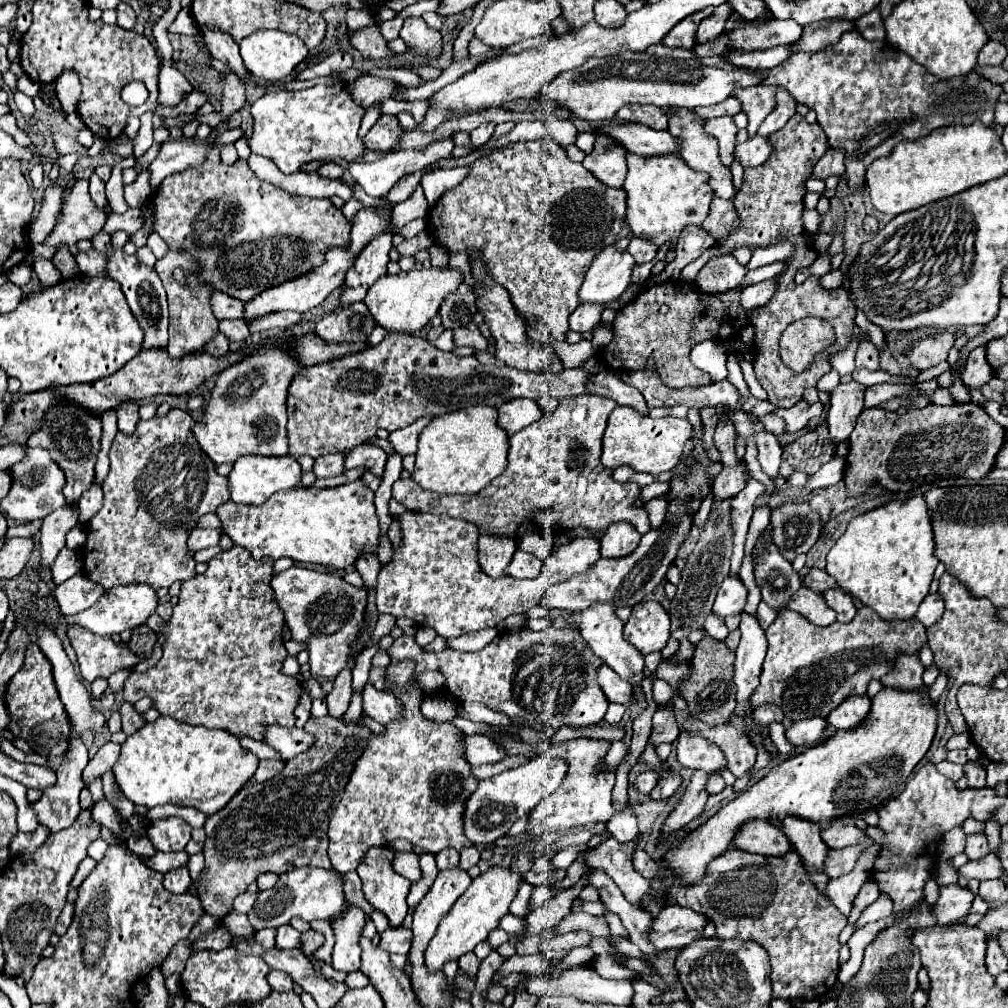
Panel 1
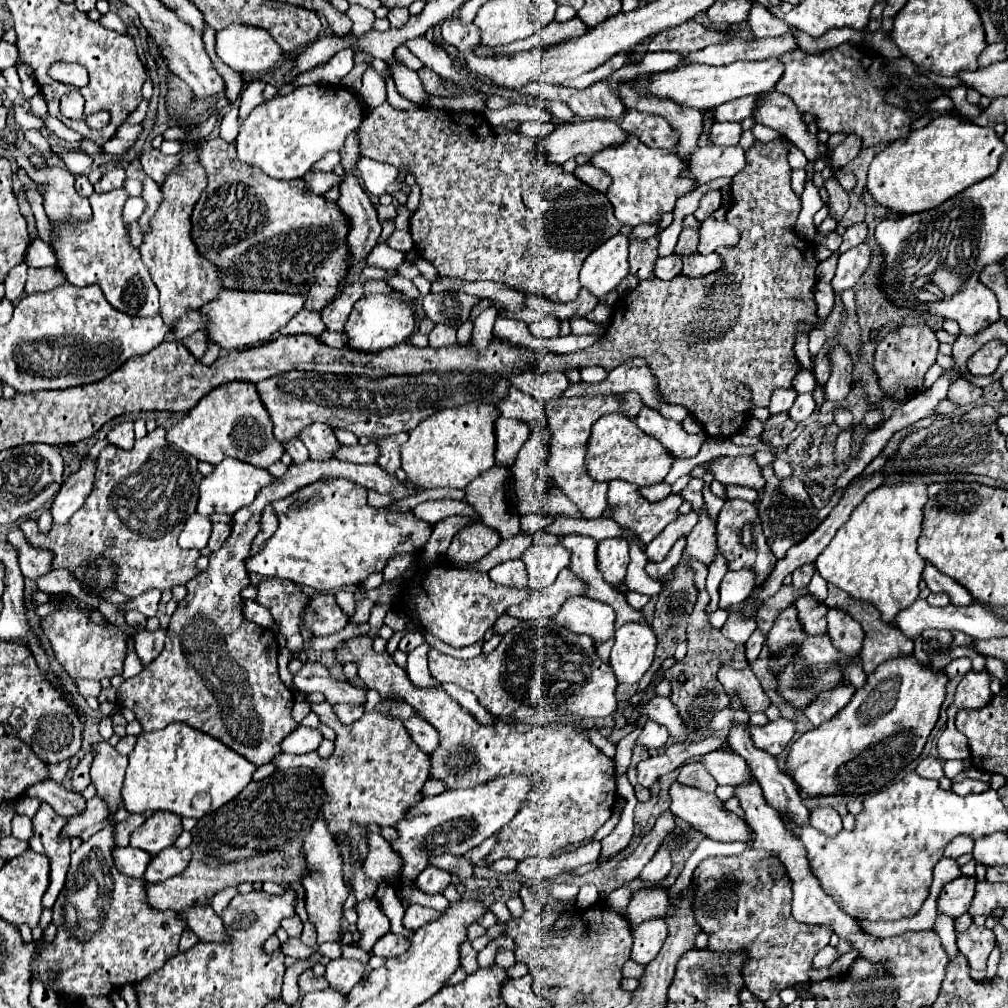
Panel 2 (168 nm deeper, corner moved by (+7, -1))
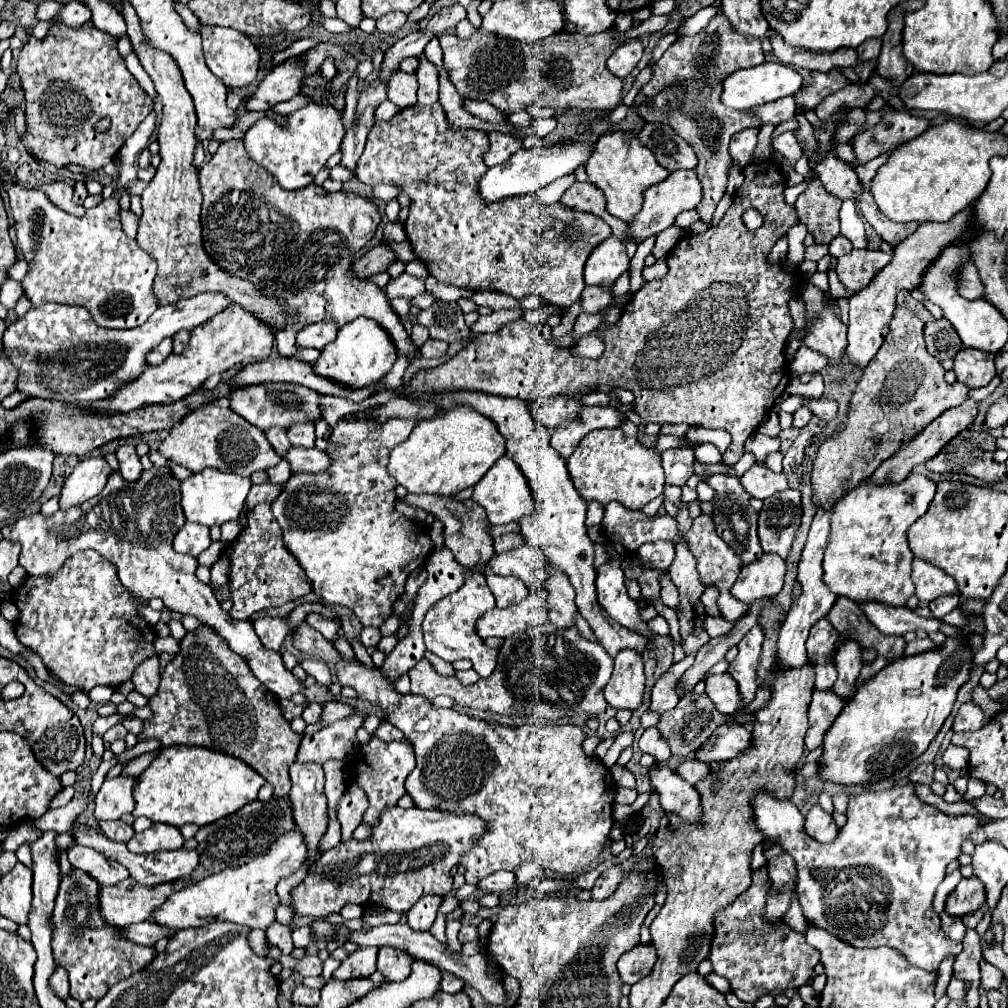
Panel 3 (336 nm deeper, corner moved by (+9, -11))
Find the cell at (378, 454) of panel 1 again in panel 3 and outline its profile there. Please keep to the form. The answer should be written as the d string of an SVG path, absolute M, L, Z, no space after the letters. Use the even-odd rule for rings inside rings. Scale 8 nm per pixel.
M294 424L292 428L288 428L288 438L292 440L294 446L312 448L314 442L316 442L314 424Z

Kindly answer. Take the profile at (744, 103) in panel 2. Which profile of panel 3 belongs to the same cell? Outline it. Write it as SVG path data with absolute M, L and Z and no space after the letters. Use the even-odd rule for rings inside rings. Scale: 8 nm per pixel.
M792 96L780 98L772 104L762 104L760 108L752 108L752 112L756 114L756 118L760 120L760 124L780 124L786 122L790 118L794 118L796 114L796 102Z

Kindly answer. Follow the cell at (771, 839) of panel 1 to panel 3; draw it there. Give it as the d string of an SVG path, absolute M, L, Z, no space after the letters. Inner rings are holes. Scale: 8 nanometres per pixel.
M656 766L650 770L650 782L660 796L664 812L676 814L678 818L690 824L702 824L700 794L694 786L684 782L670 768L656 768Z

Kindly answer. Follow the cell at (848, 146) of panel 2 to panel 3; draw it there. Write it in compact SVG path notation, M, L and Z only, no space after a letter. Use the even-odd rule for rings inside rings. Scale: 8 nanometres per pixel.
M890 112L882 116L882 120L856 134L852 138L852 150L854 150L854 166L866 164L872 158L880 156L886 150L896 148L898 144L904 144L916 136L920 136L930 126L928 120L910 116L906 112Z

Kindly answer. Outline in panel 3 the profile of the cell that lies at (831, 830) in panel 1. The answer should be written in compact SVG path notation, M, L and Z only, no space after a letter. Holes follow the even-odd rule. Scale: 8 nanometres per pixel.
M818 804L810 808L810 812L806 814L806 832L808 836L812 836L814 840L826 844L832 842L838 834L838 828L832 820L830 814L826 814Z

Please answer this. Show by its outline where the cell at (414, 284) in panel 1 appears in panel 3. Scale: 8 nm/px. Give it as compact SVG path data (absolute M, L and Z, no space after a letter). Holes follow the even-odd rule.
M360 316L360 318L344 324L338 330L336 340L332 344L324 346L320 358L314 362L314 368L320 376L334 378L352 388L362 388L372 382L378 382L394 366L396 358L398 358L398 354L396 354L396 346L392 342L390 334L376 320Z

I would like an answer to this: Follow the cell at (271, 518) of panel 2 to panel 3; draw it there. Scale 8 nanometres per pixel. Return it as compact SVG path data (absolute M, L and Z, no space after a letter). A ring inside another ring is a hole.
M258 504L248 514L248 526L228 548L228 554L232 558L230 572L230 590L234 600L234 606L230 610L232 618L246 620L256 612L300 600L312 592L312 584L308 584L304 570L300 564L296 564L296 558L290 552L286 552L282 542L282 530L268 504Z

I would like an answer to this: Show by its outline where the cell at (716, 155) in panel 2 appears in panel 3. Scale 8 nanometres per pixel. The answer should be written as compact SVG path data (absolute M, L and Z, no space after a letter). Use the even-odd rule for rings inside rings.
M676 170L676 172L672 172L668 176L668 180L656 184L656 188L648 188L648 192L644 194L642 212L628 226L630 238L634 238L636 242L642 242L644 238L648 238L652 234L660 234L662 230L666 230L666 228L670 228L674 224L674 218L680 212L694 210L700 204L700 200L702 200L702 184L698 180L696 170Z

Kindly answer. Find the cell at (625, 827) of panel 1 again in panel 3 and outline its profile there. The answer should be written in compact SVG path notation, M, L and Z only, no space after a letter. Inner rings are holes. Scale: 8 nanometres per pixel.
M762 866L752 872L750 888L746 888L732 904L728 904L728 908L718 910L714 916L714 936L712 936L712 944L710 944L710 956L708 956L712 962L714 974L728 978L732 992L738 996L738 1000L750 1002L750 1004L754 1004L762 994L780 996L788 988L800 988L802 984L806 984L810 980L810 976L814 974L814 966L820 960L820 952L816 952L816 948L812 948L804 940L804 934L794 932L782 920L778 920L774 924L764 920L764 906L766 906L770 888L772 888L772 882L768 876L768 868Z

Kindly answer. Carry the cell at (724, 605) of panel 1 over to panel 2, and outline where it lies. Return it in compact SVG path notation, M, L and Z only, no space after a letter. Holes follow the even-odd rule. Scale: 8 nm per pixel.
M752 570L728 572L720 584L720 608L726 610L732 604L744 602L756 588L756 574Z

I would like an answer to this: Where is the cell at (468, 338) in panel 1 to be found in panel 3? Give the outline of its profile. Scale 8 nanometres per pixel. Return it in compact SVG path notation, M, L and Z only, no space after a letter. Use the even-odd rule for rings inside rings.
M428 340L422 348L420 348L420 354L424 356L424 358L442 358L444 354L446 354L446 350L448 350L448 342L444 342L444 340Z

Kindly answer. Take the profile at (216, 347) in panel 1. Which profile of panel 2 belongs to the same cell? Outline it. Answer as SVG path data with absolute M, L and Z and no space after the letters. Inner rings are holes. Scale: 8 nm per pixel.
M196 330L194 334L190 334L190 336L186 336L184 340L182 340L182 344L186 346L186 350L190 350L190 354L194 356L194 358L202 358L204 356L204 352L206 352L206 332L204 330Z

